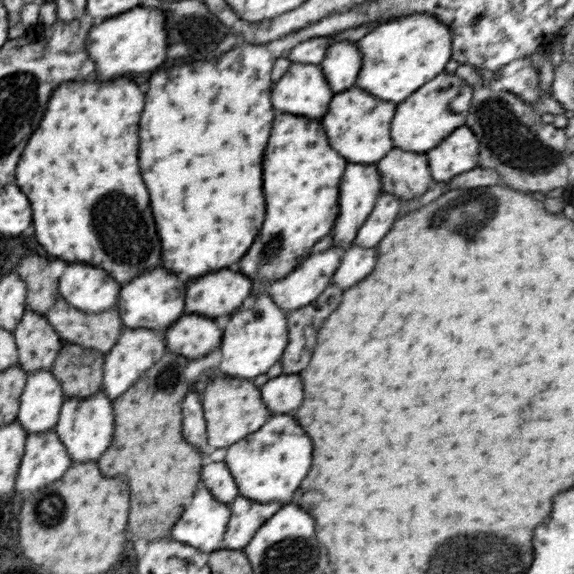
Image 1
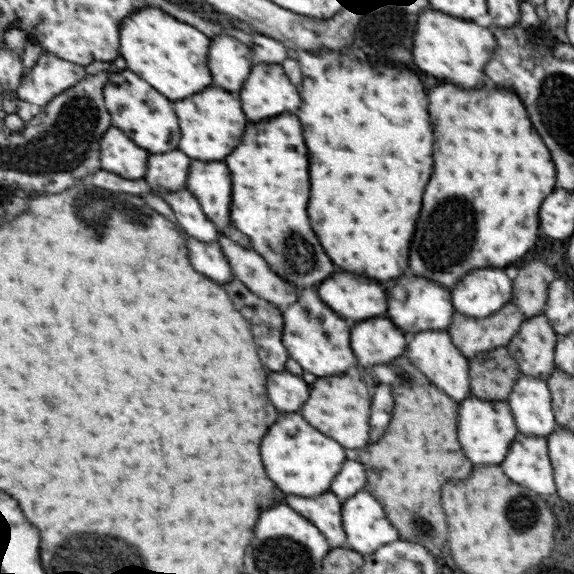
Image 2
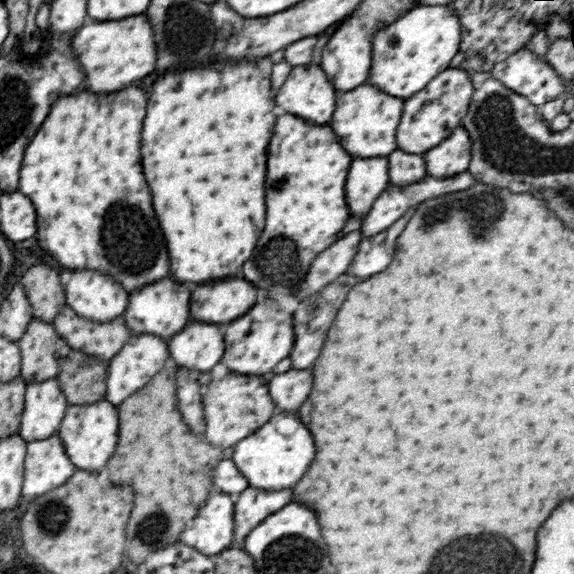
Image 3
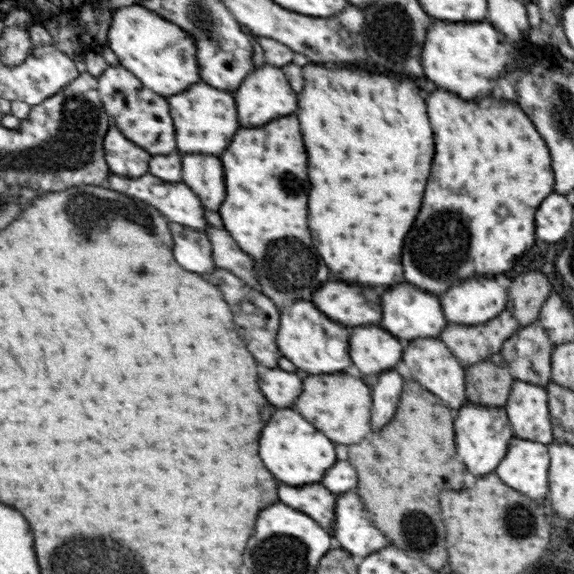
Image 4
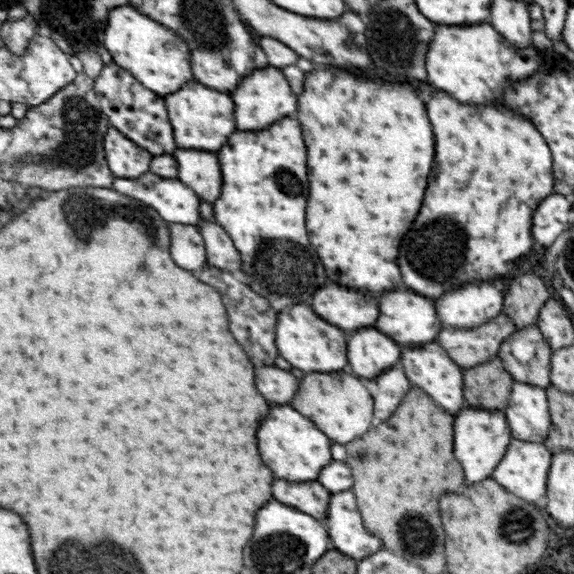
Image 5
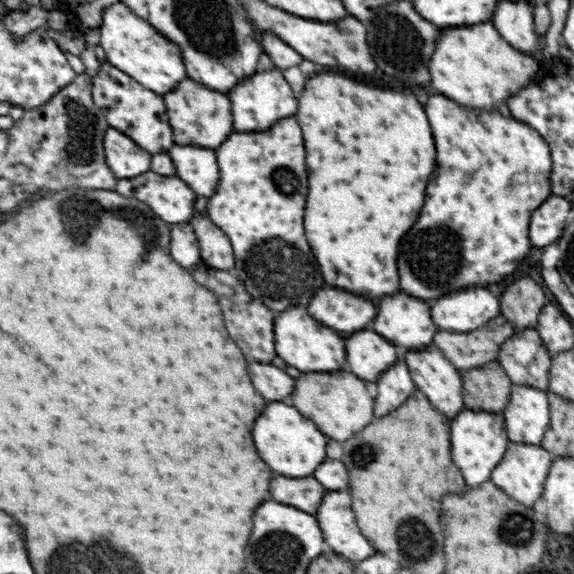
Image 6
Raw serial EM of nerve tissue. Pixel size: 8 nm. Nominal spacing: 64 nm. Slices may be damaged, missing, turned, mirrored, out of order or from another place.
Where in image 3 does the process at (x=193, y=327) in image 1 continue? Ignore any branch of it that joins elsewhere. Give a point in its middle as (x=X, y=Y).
(x=197, y=348)

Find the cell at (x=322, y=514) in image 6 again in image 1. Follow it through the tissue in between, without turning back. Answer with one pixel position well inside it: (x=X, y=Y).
(x=202, y=525)

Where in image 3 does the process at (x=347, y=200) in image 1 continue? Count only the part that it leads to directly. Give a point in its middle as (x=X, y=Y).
(x=366, y=178)

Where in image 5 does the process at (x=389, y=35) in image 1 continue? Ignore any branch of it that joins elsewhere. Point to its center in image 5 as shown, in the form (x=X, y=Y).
(x=161, y=59)

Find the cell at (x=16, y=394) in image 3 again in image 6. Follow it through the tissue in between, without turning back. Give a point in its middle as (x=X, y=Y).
(x=571, y=434)

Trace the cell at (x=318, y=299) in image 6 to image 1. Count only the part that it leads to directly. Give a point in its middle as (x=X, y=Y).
(x=218, y=295)

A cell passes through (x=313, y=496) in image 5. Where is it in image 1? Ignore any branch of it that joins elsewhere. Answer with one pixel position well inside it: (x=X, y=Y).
(x=246, y=516)

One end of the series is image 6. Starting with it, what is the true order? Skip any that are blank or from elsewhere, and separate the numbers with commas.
6, 5, 4, 3, 2, 1

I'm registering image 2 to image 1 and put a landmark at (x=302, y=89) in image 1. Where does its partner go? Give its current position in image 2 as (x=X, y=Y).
(x=271, y=89)

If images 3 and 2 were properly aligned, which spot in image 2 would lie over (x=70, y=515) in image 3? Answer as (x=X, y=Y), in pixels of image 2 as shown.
(x=503, y=515)

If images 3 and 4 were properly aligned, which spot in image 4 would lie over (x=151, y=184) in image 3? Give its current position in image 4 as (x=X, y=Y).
(x=422, y=184)

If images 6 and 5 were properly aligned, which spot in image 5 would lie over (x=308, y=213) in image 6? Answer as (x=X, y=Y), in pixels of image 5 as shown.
(x=308, y=213)

